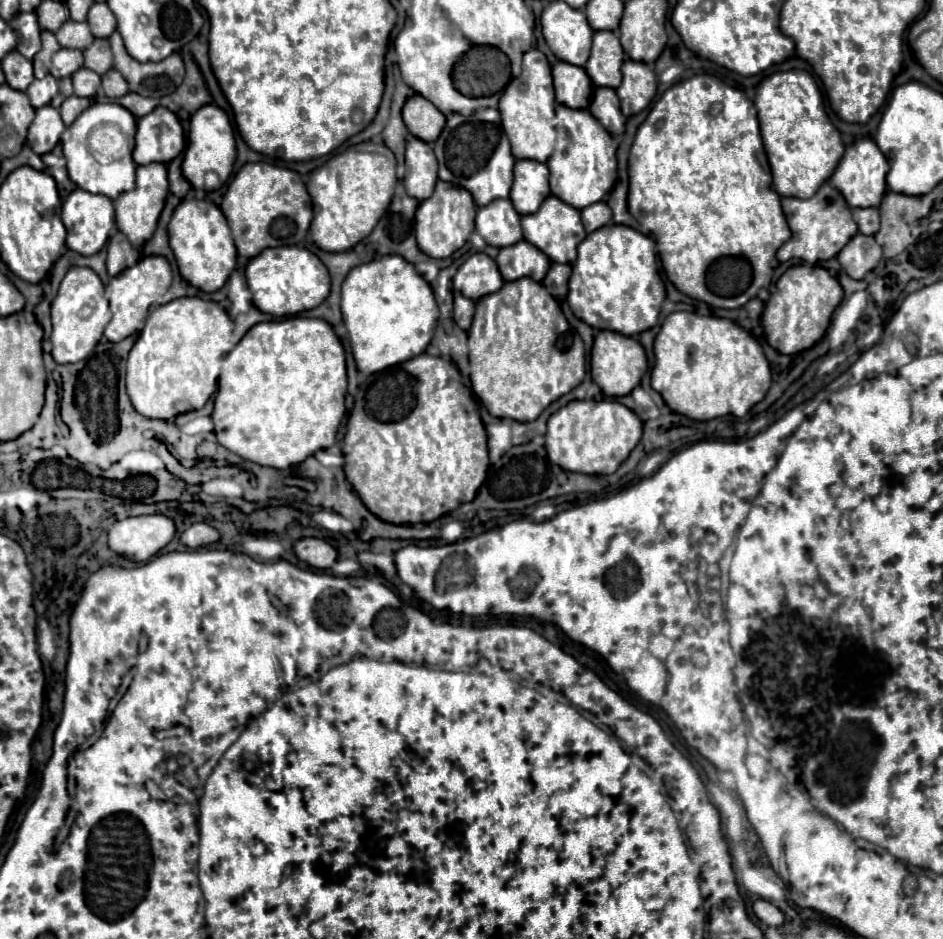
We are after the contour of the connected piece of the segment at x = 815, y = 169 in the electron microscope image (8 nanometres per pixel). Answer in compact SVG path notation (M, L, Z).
M806 70L772 74L758 84L754 106L758 110L774 190L780 196L812 198L812 194L832 176L844 154L840 132L826 116L823 95L816 80Z

